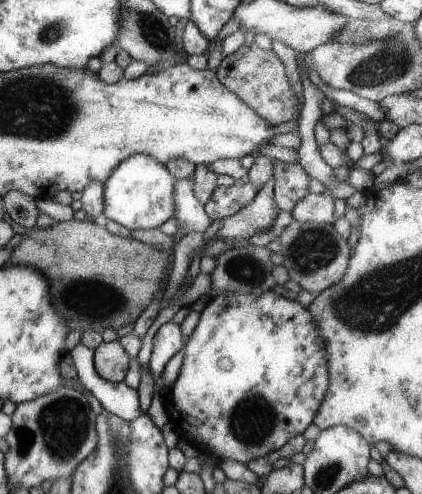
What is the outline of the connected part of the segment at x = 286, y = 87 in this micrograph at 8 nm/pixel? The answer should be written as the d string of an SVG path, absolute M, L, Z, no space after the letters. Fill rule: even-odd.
M255 43L249 47L242 45L237 51L223 57L216 69L219 79L229 90L247 102L261 118L267 118L272 126L297 119L302 105L299 94L291 90L287 70L283 61L273 50L264 50Z

